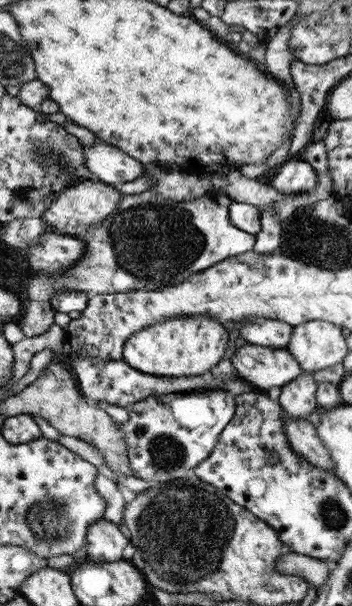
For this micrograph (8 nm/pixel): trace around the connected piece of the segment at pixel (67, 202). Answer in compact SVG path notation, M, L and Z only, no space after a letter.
M95 178L77 179L77 182L65 187L65 191L55 197L44 219L48 222L50 230L79 238L79 235L85 235L89 229L100 226L105 218L118 210L122 198L123 193L112 185L97 181Z

